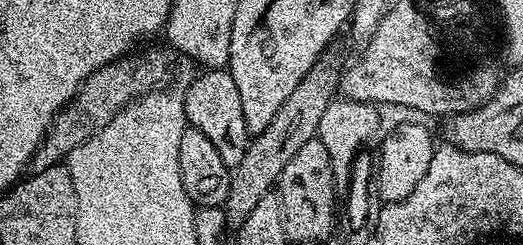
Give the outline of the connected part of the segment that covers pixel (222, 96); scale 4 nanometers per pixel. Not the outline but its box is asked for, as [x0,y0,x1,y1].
[184,69,250,168]

